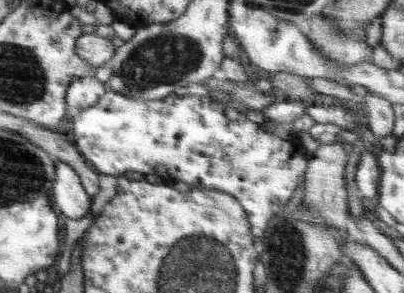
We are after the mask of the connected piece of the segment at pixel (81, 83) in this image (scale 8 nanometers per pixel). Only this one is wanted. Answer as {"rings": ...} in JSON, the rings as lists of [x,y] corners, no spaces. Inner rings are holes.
{"rings":[[[95,76],[74,79],[67,88],[65,102],[70,112],[94,106],[105,93],[103,82]]]}

